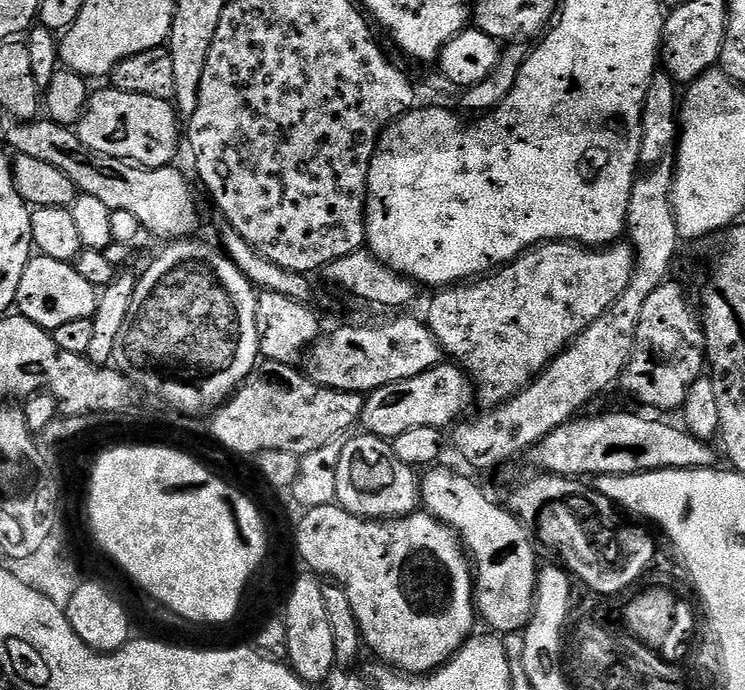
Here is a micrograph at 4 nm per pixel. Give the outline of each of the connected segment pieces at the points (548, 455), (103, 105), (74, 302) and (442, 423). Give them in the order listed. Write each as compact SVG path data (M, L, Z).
M632 412L608 413L606 416L573 418L555 428L541 444L531 449L530 457L539 471L569 478L597 476L633 476L636 472L661 472L664 468L716 468L716 452L711 443L694 438L683 427L647 420Z
M105 86L101 92L93 91L89 95L88 106L80 117L78 135L91 152L127 160L142 168L169 167L175 161L172 159L176 156L176 147L182 144L182 128L178 123L177 110L169 101L150 98L146 94L126 94L111 86Z
M36 254L22 274L22 283L18 285L16 308L24 320L54 330L66 322L75 322L78 318L93 319L97 299L98 289L86 282L82 274L78 274L75 263Z
M441 362L426 374L418 374L418 378L406 378L367 393L360 424L367 435L381 436L391 442L398 434L418 426L444 430L447 424L455 425L461 419L464 404L471 405L473 400L474 388L465 373L455 363Z

